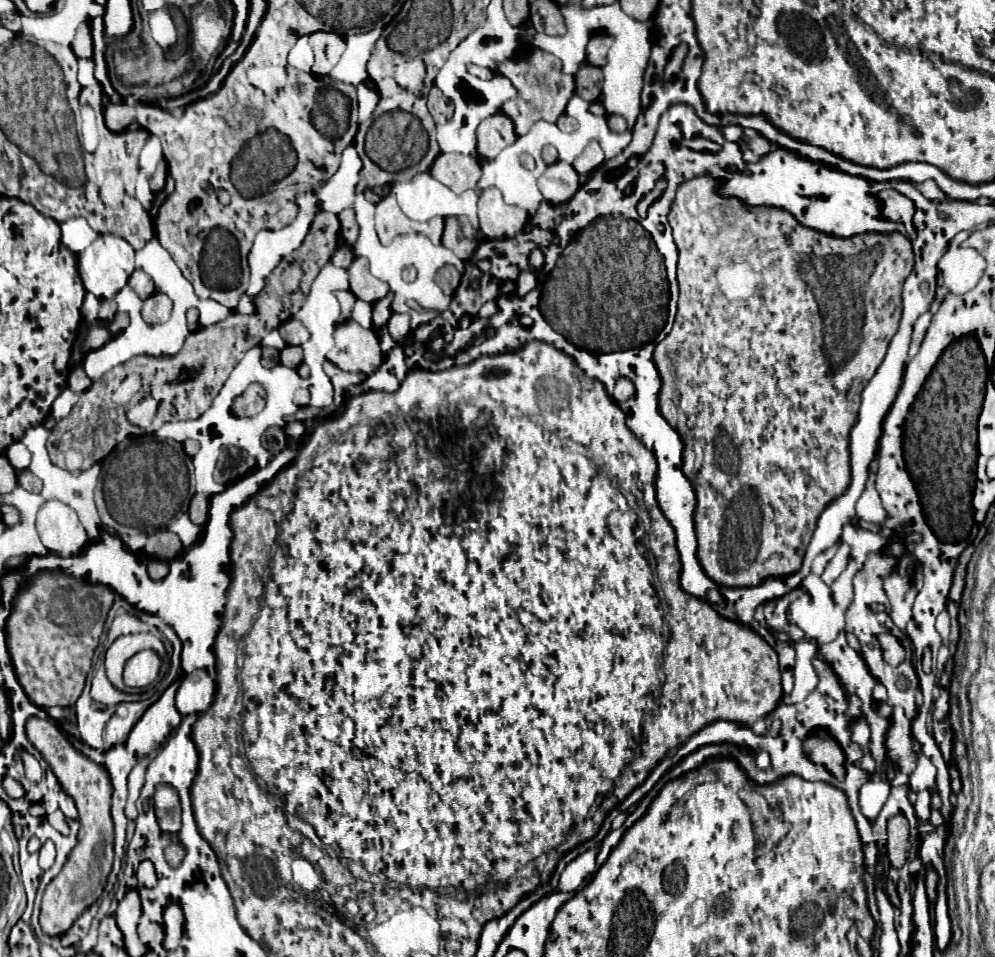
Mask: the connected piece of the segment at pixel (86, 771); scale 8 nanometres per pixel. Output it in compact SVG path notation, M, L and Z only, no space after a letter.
M29 718L25 724L25 734L29 742L41 752L45 762L51 766L63 792L67 792L75 800L79 822L81 822L81 832L83 832L75 848L67 856L67 862L61 868L61 872L45 888L43 900L41 900L41 914L39 914L41 930L49 936L61 936L71 928L71 924L81 916L81 912L89 908L101 896L105 882L107 882L107 874L111 872L113 820L109 816L109 808L111 808L113 788L111 788L107 770L101 764L95 764L93 760L83 756L79 750L75 750L55 722L41 720L41 718Z

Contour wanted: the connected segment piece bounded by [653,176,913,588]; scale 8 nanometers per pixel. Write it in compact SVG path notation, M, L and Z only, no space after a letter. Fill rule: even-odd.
M701 176L701 178L687 180L677 188L677 194L675 194L675 200L673 200L667 220L669 220L669 226L673 228L673 240L679 250L679 262L687 262L687 264L677 264L679 266L677 268L677 274L679 274L677 316L675 316L673 330L665 336L665 340L661 340L655 346L653 362L657 364L657 372L661 376L661 392L657 398L661 416L665 416L665 420L679 432L679 436L685 444L681 470L685 472L685 476L689 476L689 480L693 480L693 486L697 488L695 490L697 496L701 496L701 492L709 492L709 500L713 500L713 504L733 504L733 508L741 508L741 504L761 504L761 536L757 536L757 556L753 556L753 560L737 560L737 556L733 556L733 552L729 552L729 564L725 564L725 556L721 556L721 552L725 552L725 548L721 548L721 544L705 544L705 536L697 536L697 560L701 560L701 568L705 568L705 574L711 580L717 580L717 584L721 584L725 588L751 588L751 586L761 584L761 580L767 580L769 576L789 576L789 574L797 572L797 568L801 568L803 554L811 542L819 514L827 508L827 504L831 500L835 500L839 494L843 494L849 486L849 480L851 480L849 430L857 422L859 396L861 396L861 388L865 388L865 378L867 378L867 382L871 380L873 372L885 358L889 340L897 332L899 318L901 318L901 288L913 270L913 250L911 250L911 242L899 232L863 234L861 240L859 238L853 240L853 238L835 238L831 234L825 234L825 232L819 232L813 228L803 228L785 210L769 208L769 206L751 208L737 198L717 196L717 184L719 182L711 180L709 176ZM873 244L881 246L883 254L879 260L877 260L877 250L871 248ZM815 252L829 252L831 256L827 256L827 254L817 256ZM829 330L833 330L833 332L829 334L831 336L829 342L825 342L825 336L827 336L825 332L829 332ZM679 362L683 362L683 366L695 366L695 386L691 386L689 396L685 394L687 390L681 392L677 388L673 364L679 364Z

